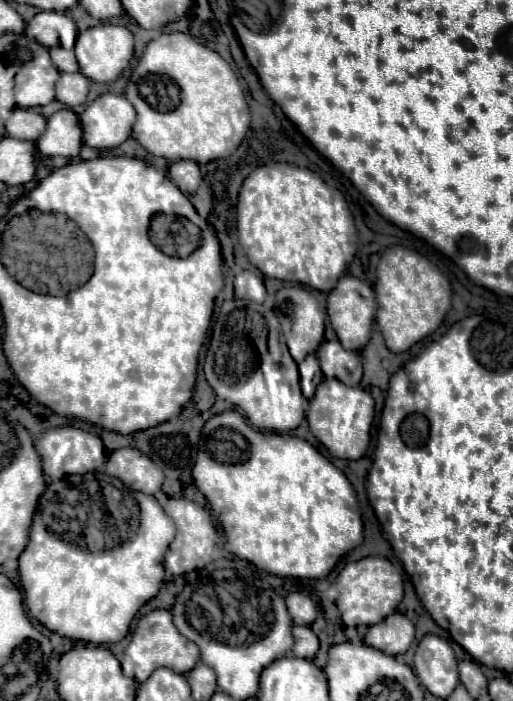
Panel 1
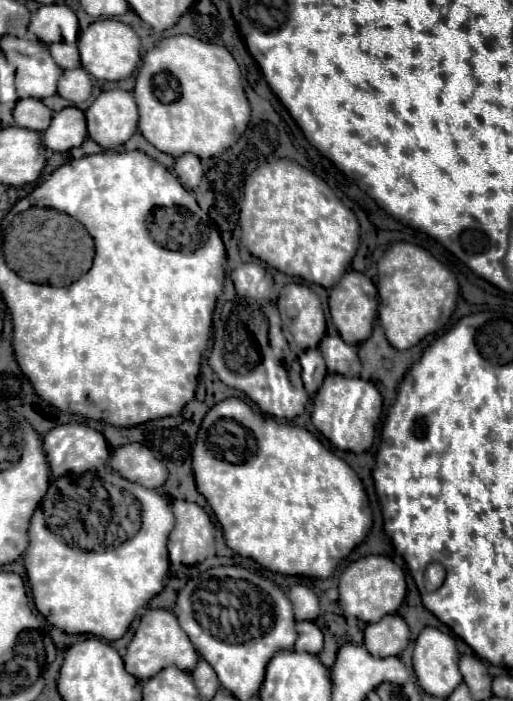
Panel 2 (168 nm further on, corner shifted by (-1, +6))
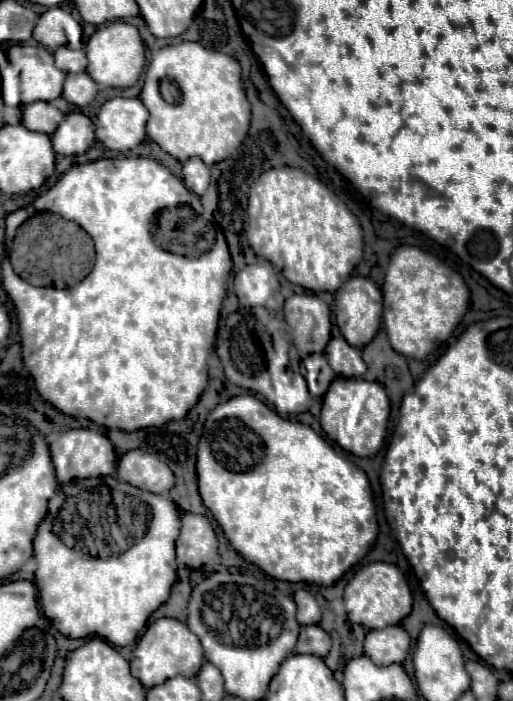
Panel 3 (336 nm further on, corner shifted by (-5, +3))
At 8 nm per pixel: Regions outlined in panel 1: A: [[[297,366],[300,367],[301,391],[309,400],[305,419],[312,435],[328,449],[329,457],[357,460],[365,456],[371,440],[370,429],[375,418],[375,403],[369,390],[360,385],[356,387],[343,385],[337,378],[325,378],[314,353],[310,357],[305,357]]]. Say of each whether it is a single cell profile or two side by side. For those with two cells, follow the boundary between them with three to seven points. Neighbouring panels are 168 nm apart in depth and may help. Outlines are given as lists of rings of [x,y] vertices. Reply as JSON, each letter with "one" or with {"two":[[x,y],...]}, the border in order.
{"A":{"two":[[322,373],[321,379],[315,385],[314,393],[308,399]]}}

